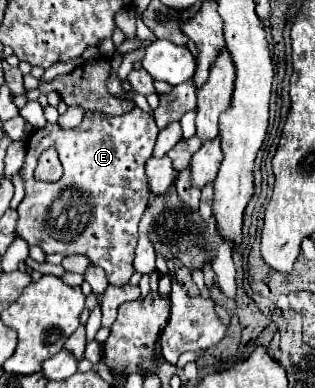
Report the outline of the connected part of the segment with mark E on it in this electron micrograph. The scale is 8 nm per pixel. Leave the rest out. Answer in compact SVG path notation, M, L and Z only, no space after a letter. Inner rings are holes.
M138 107L124 115L86 111L82 123L74 129L62 129L58 123L46 123L42 129L34 129L26 141L26 159L20 169L26 195L18 205L18 235L28 245L38 245L44 253L86 255L88 259L92 259L92 265L98 265L106 271L110 285L126 285L134 273L132 261L138 241L138 223L148 203L148 179L144 173L144 163L148 161L148 157L152 157L156 137L158 127L154 123L154 117ZM50 145L54 145L58 151L64 175L60 181L42 183L34 179L34 169L40 153L46 151Z

